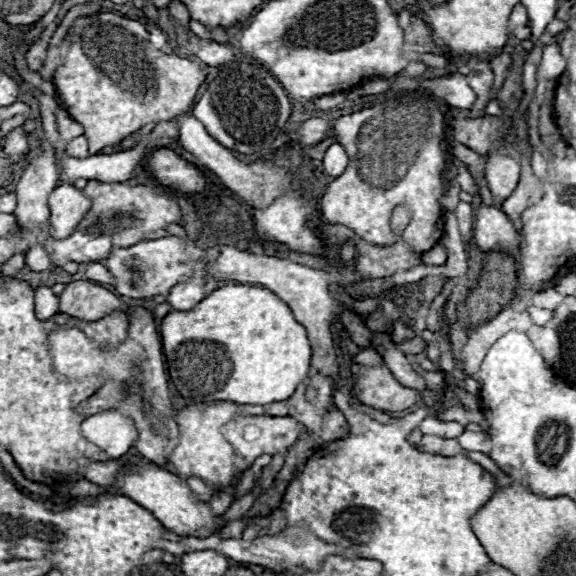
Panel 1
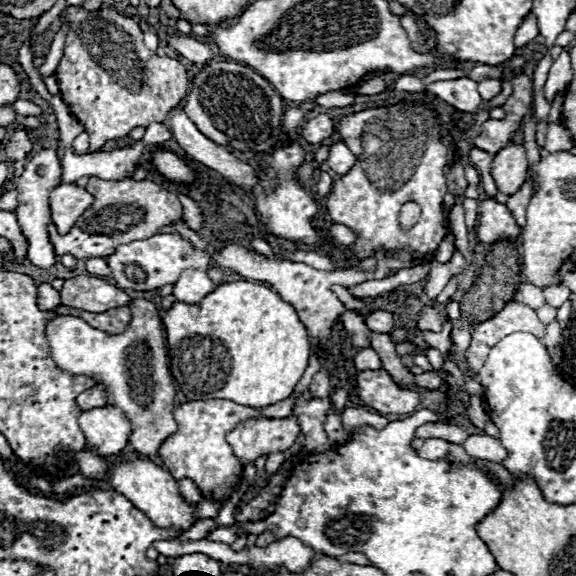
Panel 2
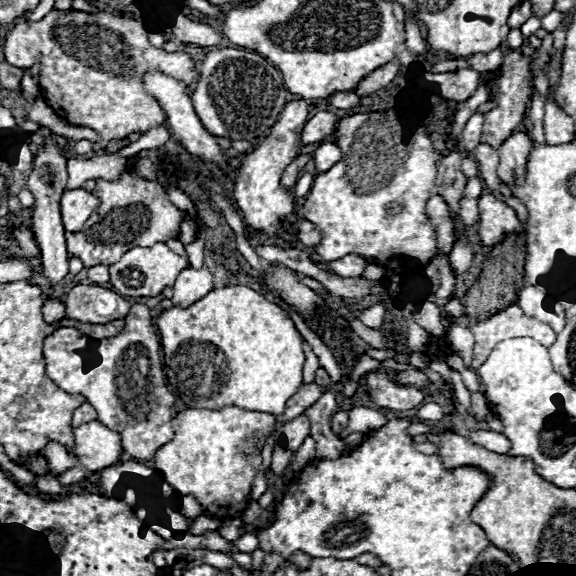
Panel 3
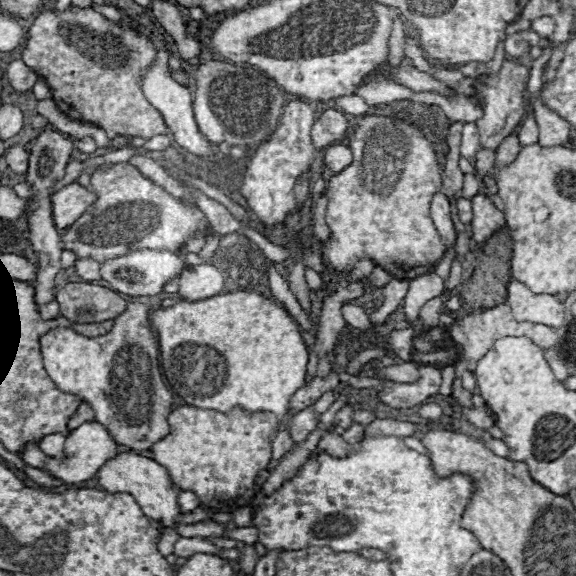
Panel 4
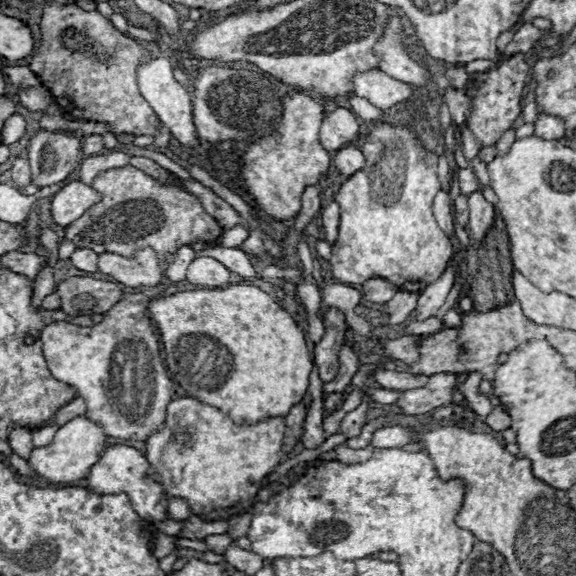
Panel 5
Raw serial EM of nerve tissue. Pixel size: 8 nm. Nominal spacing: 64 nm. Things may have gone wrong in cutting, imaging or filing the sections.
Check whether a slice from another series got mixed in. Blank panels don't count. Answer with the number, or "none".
none

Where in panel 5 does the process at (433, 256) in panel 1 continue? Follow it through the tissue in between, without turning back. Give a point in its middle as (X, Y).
(441, 204)

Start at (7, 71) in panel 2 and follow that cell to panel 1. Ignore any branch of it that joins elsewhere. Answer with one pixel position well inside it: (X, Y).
(1, 92)

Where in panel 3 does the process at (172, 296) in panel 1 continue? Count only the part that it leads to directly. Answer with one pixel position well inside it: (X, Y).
(191, 284)

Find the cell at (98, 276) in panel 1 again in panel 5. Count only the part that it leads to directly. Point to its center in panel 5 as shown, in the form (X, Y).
(85, 258)

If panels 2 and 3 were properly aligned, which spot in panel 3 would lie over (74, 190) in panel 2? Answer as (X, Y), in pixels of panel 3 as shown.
(80, 194)

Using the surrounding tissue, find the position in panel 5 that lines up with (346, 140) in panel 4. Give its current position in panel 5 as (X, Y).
(354, 143)

